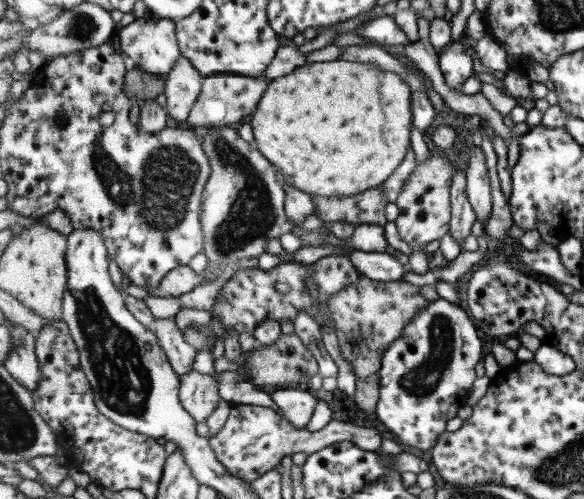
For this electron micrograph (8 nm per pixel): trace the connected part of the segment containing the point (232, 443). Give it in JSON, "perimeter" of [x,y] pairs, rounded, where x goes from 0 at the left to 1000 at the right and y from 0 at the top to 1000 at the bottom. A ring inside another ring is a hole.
{"perimeter":[[[411,808],[397,812],[394,834],[380,854],[380,862],[361,876],[358,870],[356,876],[380,932],[401,954],[428,968],[476,938],[490,914],[497,916],[510,906],[522,906],[531,914],[589,884],[606,884],[618,900],[647,904],[658,886],[658,874],[651,870],[651,862],[639,856],[625,858],[568,840],[551,862],[531,866],[527,860],[507,858],[490,836],[476,830],[462,814]]]}

